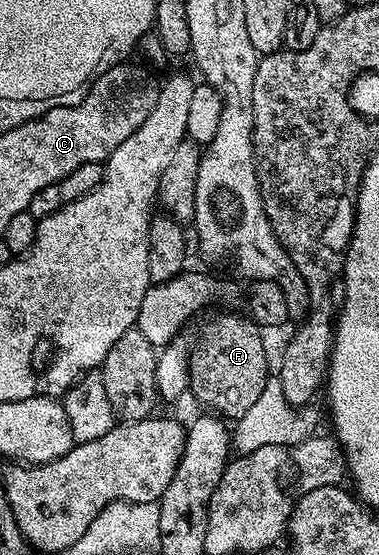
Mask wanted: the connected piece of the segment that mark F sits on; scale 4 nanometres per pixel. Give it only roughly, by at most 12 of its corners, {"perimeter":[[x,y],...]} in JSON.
{"perimeter":[[217,315],[191,351],[189,391],[229,421],[270,377],[262,328]]}

